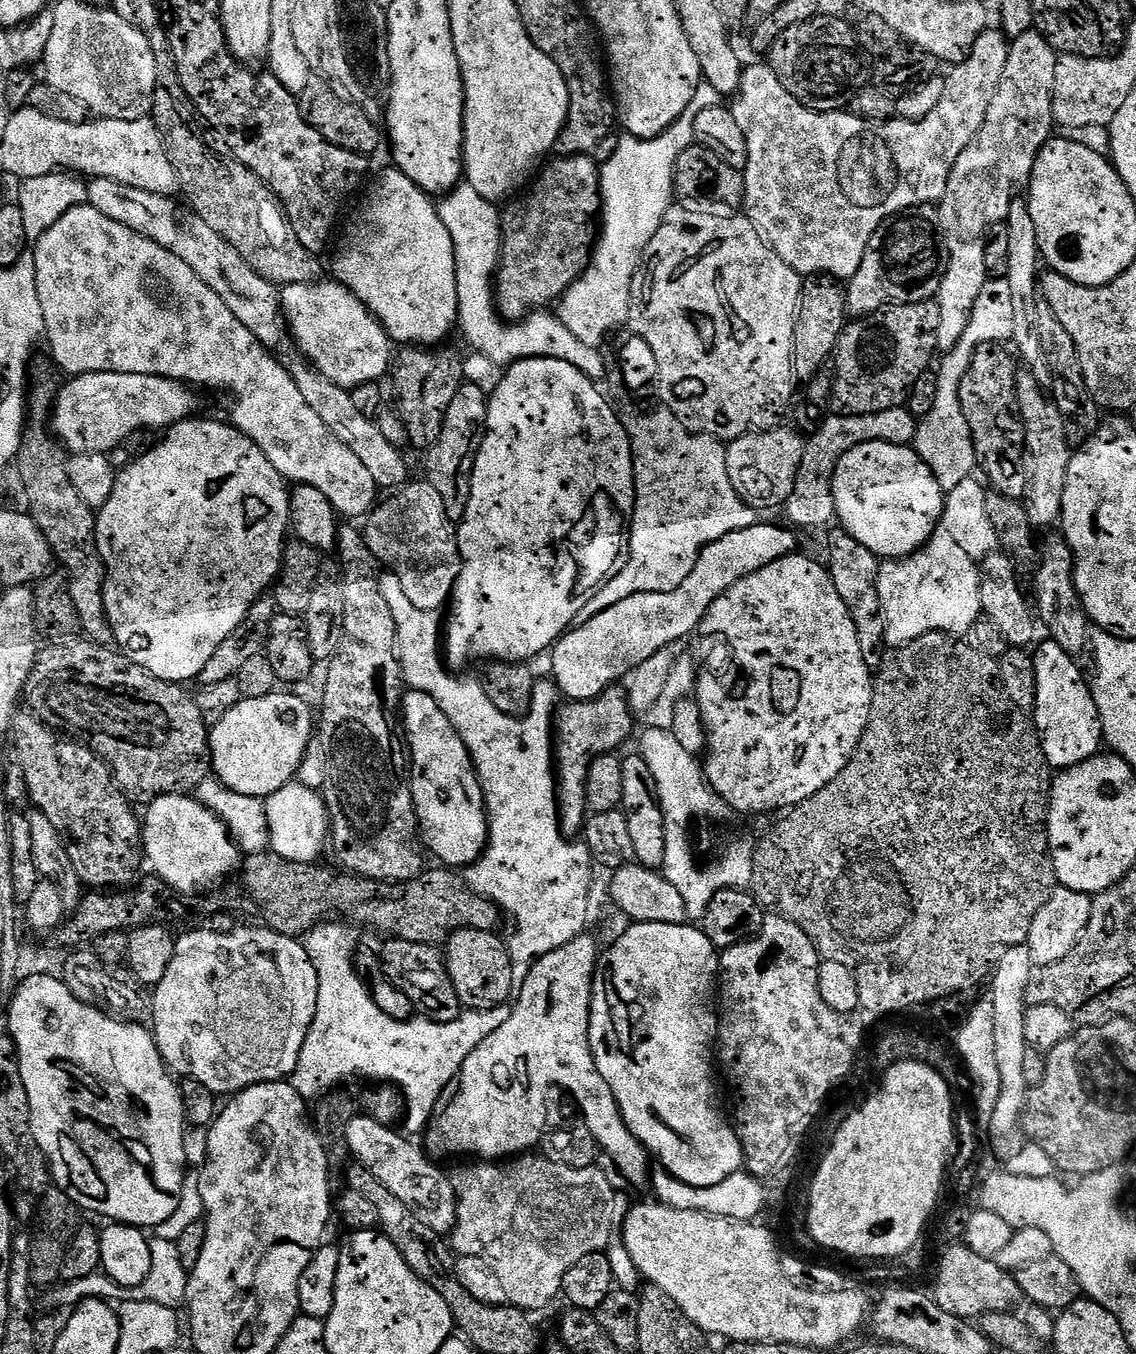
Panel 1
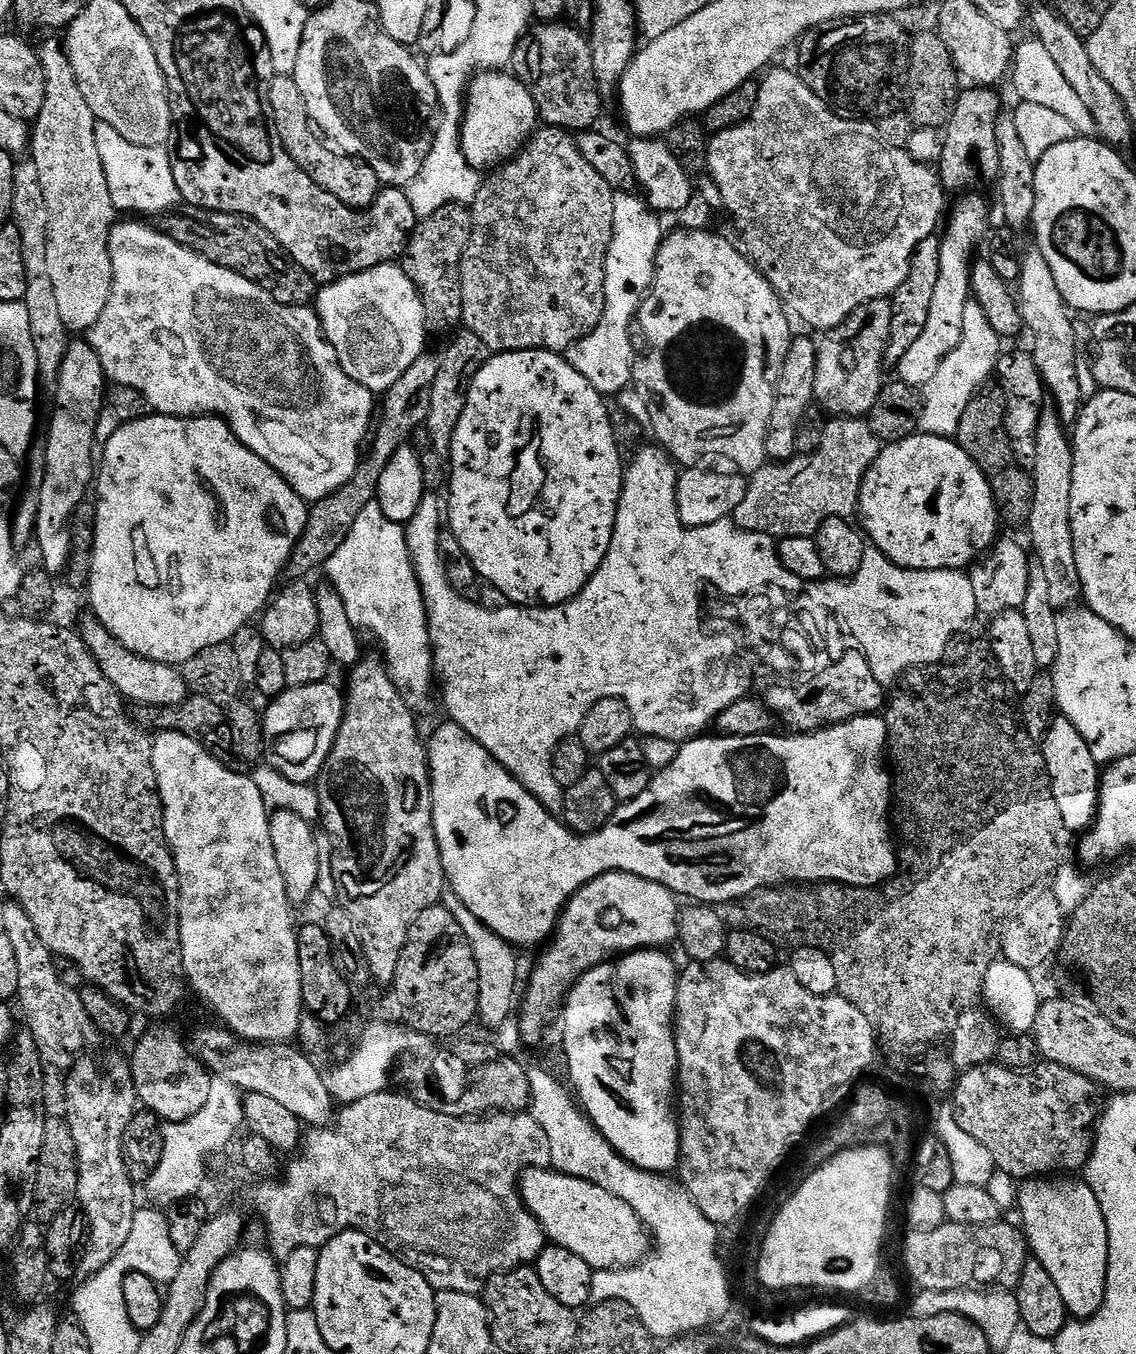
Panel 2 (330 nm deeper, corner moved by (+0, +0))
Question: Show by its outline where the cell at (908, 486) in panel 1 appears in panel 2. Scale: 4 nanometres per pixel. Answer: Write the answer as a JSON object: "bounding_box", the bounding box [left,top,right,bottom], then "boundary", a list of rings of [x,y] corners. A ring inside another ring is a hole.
{"bounding_box":[858,434,998,572],"boundary":[[[917,434],[889,443],[882,450],[880,448],[864,478],[858,516],[864,519],[863,531],[874,545],[875,551],[881,552],[899,568],[913,568],[915,572],[967,569],[998,540],[998,513],[990,482],[974,462],[974,458],[970,458],[970,454],[966,454],[966,450],[962,450],[955,439],[947,436]]]}

